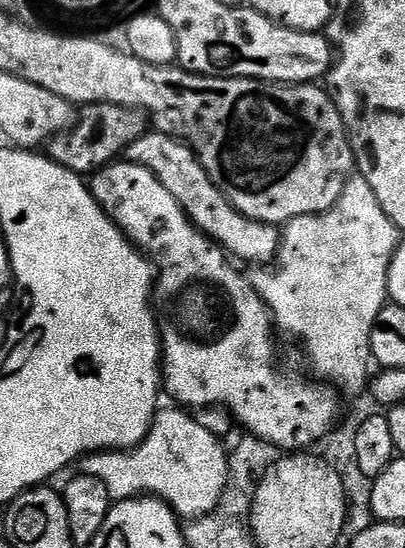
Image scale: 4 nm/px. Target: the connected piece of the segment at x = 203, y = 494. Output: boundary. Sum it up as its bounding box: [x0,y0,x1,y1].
[78,406,229,521]

